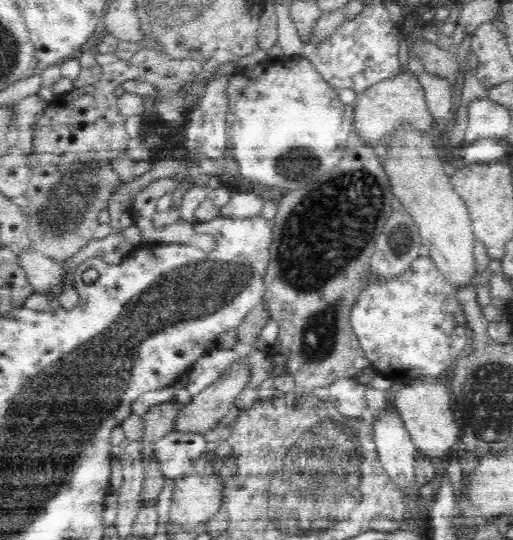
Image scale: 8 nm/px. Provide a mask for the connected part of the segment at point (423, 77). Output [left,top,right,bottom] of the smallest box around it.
[407,59,453,125]

